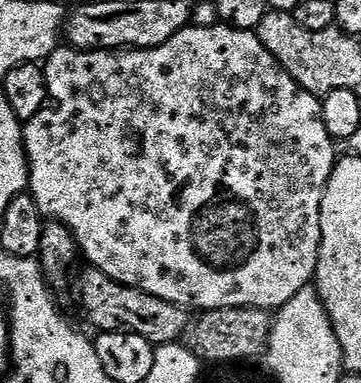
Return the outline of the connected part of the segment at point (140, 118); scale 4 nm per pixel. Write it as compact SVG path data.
M224 23L211 25L194 24L192 27L179 31L167 43L163 43L154 49L123 49L114 51L111 49L90 49L82 51L72 47L58 47L44 62L45 78L47 79L47 91L49 102L35 115L35 119L24 122L25 134L25 158L29 161L29 188L35 203L39 203L39 211L46 219L58 221L66 225L73 232L75 245L85 252L88 264L94 269L102 269L111 279L115 279L124 285L130 285L132 289L142 289L147 295L155 295L167 303L175 303L180 309L190 311L208 311L211 309L264 309L266 311L280 311L300 289L306 288L314 280L317 271L317 256L321 246L321 208L323 207L323 195L327 191L327 183L331 179L331 171L336 167L339 160L338 146L331 134L327 131L327 123L323 123L322 98L316 93L307 91L283 71L283 67L263 47L256 32L248 29L232 29Z

